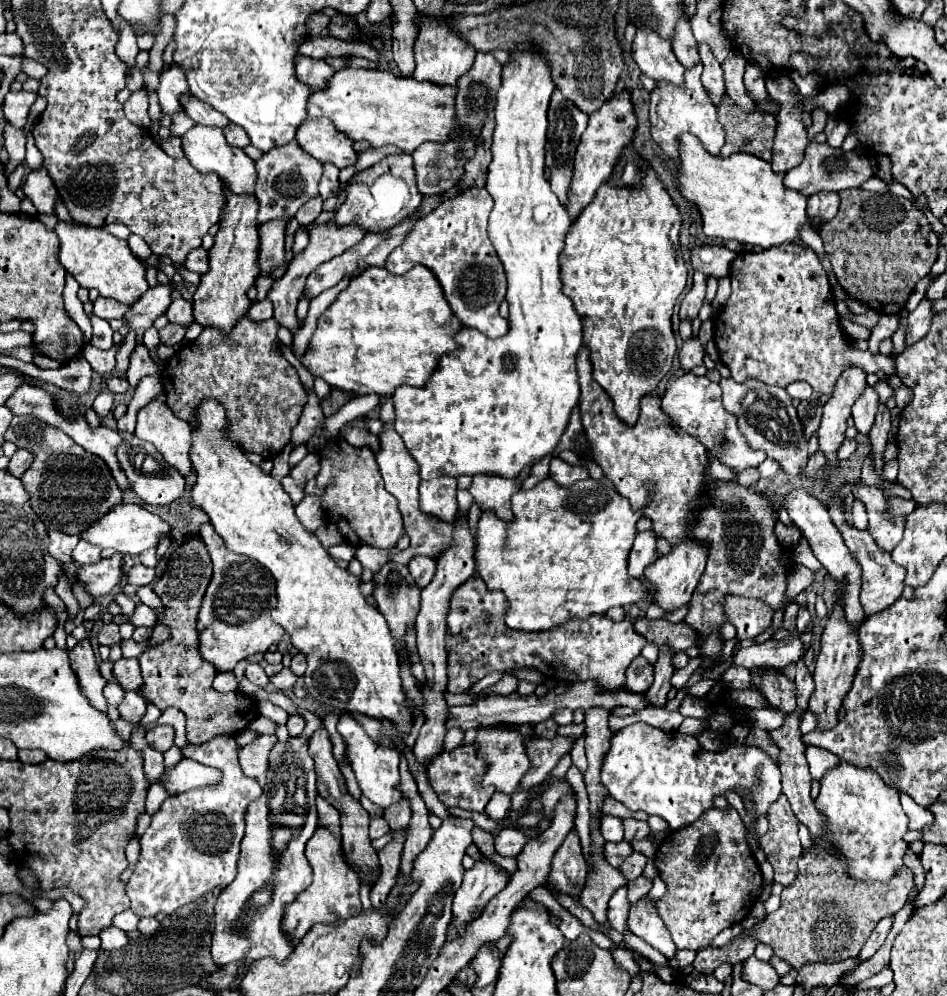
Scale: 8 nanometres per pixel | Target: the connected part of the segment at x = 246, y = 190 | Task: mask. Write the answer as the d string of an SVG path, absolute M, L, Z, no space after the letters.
M194 126L182 136L182 148L188 158L188 162L200 170L200 172L216 172L224 186L234 192L234 194L246 194L254 196L254 186L256 186L256 168L254 160L240 148L232 148L226 144L224 134L216 128L204 128L204 126Z

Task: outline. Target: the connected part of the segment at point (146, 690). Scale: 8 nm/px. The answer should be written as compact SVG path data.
M200 538L188 540L182 548L178 548L170 556L166 572L154 584L154 592L162 598L166 606L166 612L158 614L158 622L170 626L172 636L154 648L148 648L142 656L138 656L144 678L140 692L148 702L158 706L160 710L174 706L184 712L190 744L206 744L216 736L236 736L250 724L252 718L256 718L256 712L242 714L238 706L228 704L228 696L234 694L216 692L212 688L216 668L212 668L212 664L208 664L198 650L200 636L196 632L196 620L198 620L204 588L208 586L210 576L212 576L212 562Z

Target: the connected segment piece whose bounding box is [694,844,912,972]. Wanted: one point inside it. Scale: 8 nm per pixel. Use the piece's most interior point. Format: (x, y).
(825, 916)

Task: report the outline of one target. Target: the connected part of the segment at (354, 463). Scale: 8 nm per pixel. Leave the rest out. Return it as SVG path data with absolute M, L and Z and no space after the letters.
M356 418L348 422L336 436L328 438L324 448L318 452L320 456L320 472L316 476L316 486L324 490L320 496L322 508L326 512L328 522L336 524L344 540L352 546L370 544L374 548L394 548L396 542L402 538L404 520L400 516L400 508L390 492L386 492L384 482L380 480L380 470L376 464L376 456L370 446L350 446L344 440L344 432L350 426L358 426L360 430L368 432L368 424L364 418Z

